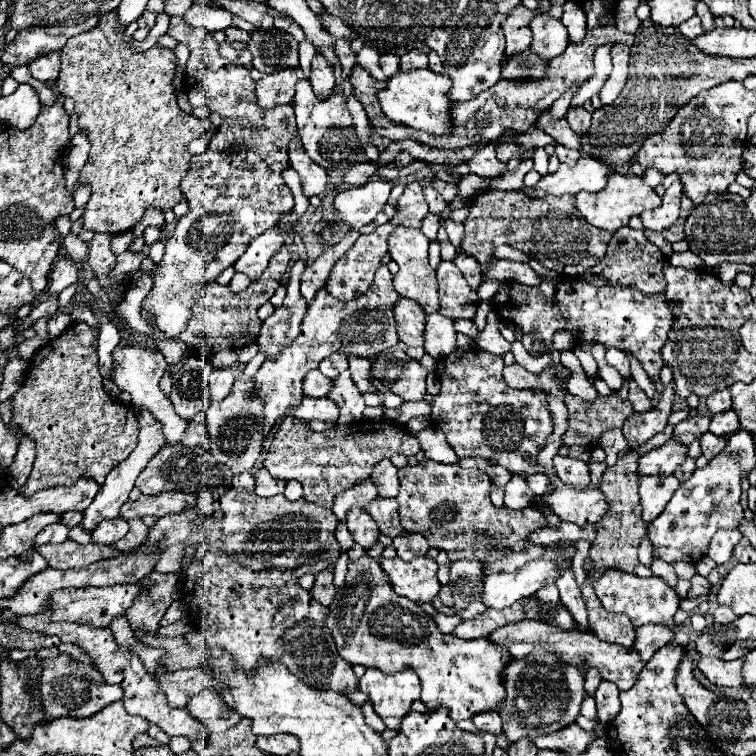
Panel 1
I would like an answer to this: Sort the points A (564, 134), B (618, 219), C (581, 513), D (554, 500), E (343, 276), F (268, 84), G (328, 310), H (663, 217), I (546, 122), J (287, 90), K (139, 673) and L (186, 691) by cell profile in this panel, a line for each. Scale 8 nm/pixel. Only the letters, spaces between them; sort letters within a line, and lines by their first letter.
A I
B
C D
E
F J
G
H
K
L

